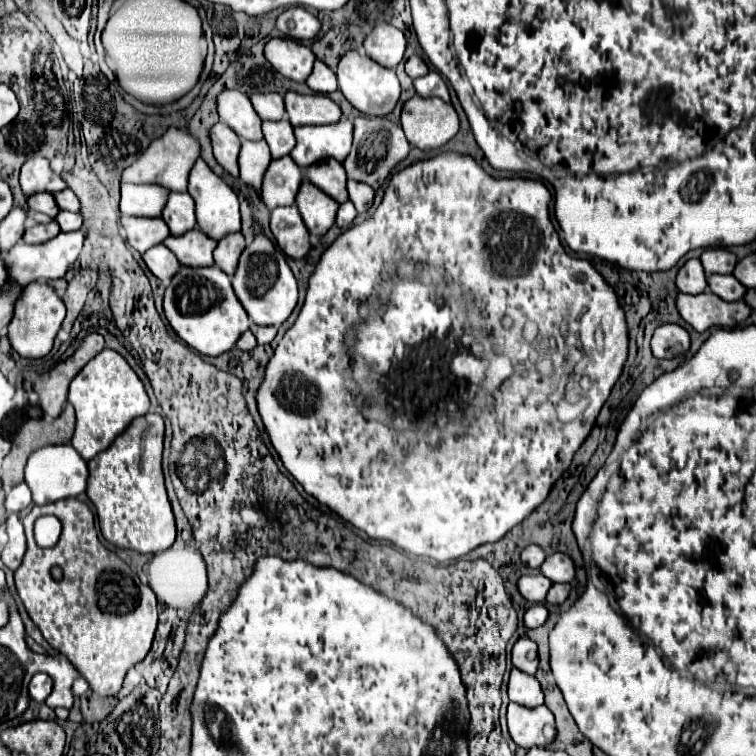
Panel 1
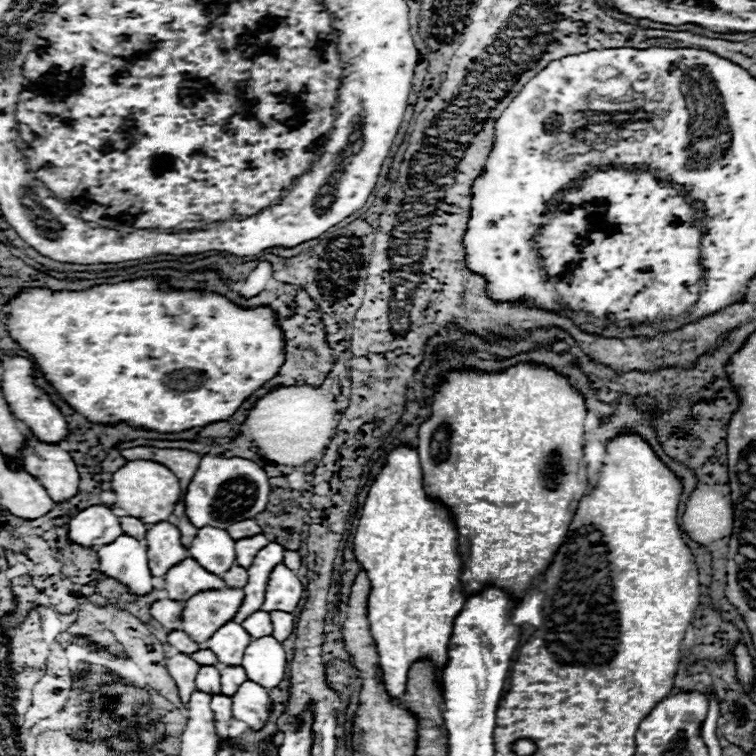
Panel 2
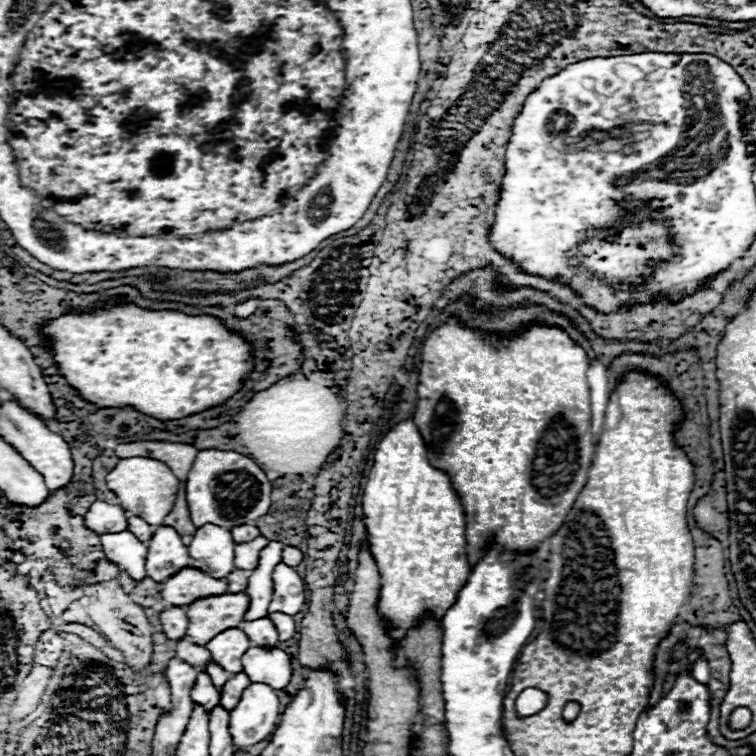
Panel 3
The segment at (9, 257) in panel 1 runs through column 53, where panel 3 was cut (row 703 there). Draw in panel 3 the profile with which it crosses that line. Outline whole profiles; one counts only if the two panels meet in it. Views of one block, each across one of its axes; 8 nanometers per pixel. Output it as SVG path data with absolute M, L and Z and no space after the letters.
M250 684L242 702L230 712L230 736L236 748L250 748L268 738L278 724L280 704L274 688L266 684Z

